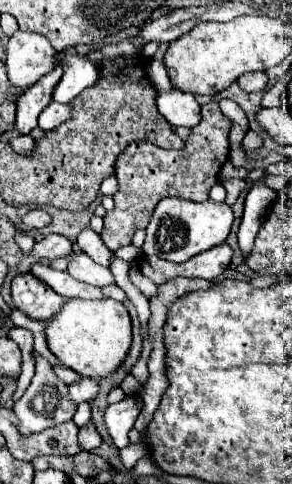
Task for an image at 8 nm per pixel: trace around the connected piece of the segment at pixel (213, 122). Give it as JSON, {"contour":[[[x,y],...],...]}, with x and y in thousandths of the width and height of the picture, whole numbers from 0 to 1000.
{"contour":[[[747,213],[692,221],[692,250],[658,267],[630,308],[562,312],[507,291],[445,295],[397,329],[397,366],[411,395],[390,403],[397,428],[356,448],[349,498],[377,519],[397,519],[452,498],[466,473],[493,473],[534,419],[562,407],[623,407],[651,415],[705,415],[719,390],[747,378],[747,353],[781,329],[788,246],[760,238]]]}

